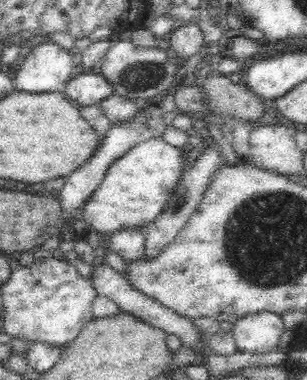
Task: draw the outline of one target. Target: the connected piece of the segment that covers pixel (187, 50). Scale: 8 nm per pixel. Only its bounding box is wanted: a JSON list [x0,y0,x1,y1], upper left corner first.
[166,20,207,59]

